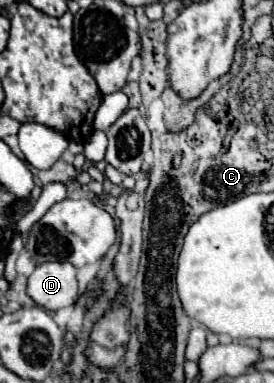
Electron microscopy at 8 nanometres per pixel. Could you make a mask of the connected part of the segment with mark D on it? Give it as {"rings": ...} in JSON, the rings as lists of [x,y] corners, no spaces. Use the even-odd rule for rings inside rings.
{"rings":[[[64,261],[38,265],[28,277],[28,295],[48,311],[72,305],[78,297],[76,267]]]}

